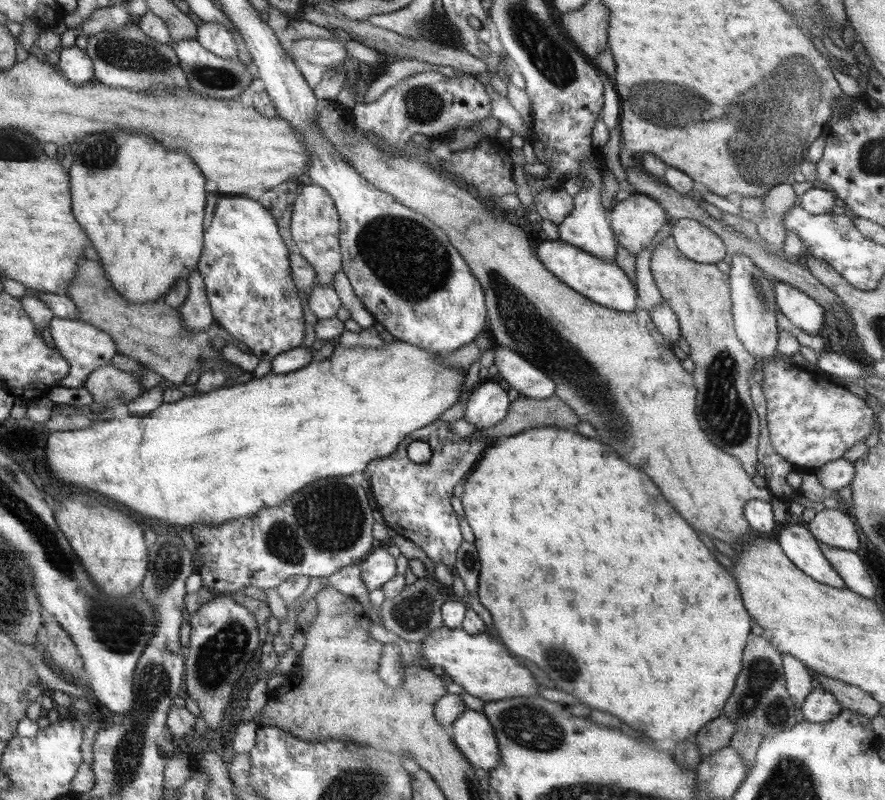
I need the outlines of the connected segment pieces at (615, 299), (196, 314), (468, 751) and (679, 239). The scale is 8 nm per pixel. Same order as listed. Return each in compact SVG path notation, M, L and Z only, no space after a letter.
M548 239L542 242L537 251L539 260L545 264L546 268L558 279L564 281L566 285L570 285L570 288L582 293L582 296L587 296L599 305L618 312L634 312L640 307L636 286L615 261L607 262L585 252L584 249L578 248L576 245L559 239Z
M196 269L188 276L190 291L184 303L180 305L180 316L187 332L203 332L216 323L213 310L210 308L208 292L202 274Z
M467 712L449 727L454 742L474 768L492 770L501 760L501 748L493 724L482 712Z
M690 219L672 221L670 237L689 260L699 264L714 264L726 258L726 244L712 229Z

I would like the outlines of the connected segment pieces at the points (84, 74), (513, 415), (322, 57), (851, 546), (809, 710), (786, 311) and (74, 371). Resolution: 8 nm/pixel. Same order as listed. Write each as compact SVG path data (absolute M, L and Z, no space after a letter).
M76 45L62 48L56 67L74 84L86 84L95 79L92 58Z
M556 395L544 400L519 396L502 422L484 429L488 437L514 436L519 432L540 427L561 429L576 426L580 420L566 401Z
M333 33L330 38L302 38L292 42L290 57L296 60L294 56L301 56L306 62L328 67L345 60L348 50L344 47L342 38Z
M823 509L815 514L811 521L806 523L810 532L817 540L828 544L856 552L860 548L856 524L850 516L846 516L839 509Z
M816 688L800 706L806 722L826 723L841 716L843 706L824 688Z
M774 281L773 290L780 312L790 319L790 322L808 335L821 335L824 327L824 312L822 304L796 287Z
M54 317L50 321L50 333L55 347L62 353L68 364L69 374L60 382L64 388L80 388L88 375L98 366L112 365L112 358L118 353L115 341L106 332L82 322L82 320L68 320Z

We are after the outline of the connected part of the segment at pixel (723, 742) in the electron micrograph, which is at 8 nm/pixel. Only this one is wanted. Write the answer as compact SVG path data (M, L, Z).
M718 716L717 719L702 727L694 737L701 759L707 758L712 752L725 748L736 734L736 725L728 716Z

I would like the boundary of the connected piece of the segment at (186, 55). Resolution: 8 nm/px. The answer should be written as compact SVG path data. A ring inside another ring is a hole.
M196 39L178 40L172 45L172 48L178 55L180 67L186 73L189 88L204 96L220 100L236 99L244 92L244 89L252 84L256 77L253 69L246 63L242 63L240 59L218 57L218 55L206 50Z

